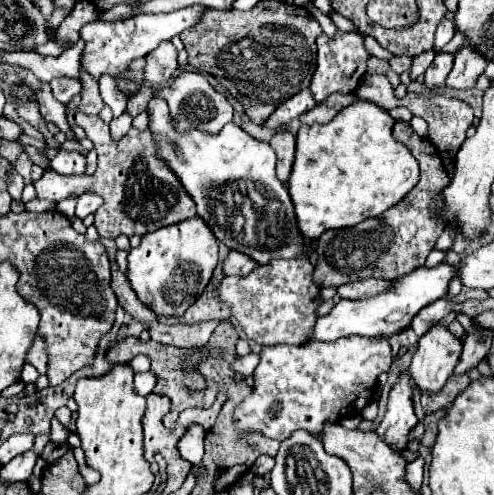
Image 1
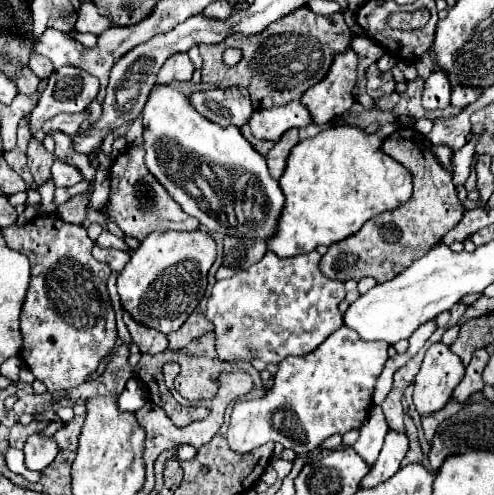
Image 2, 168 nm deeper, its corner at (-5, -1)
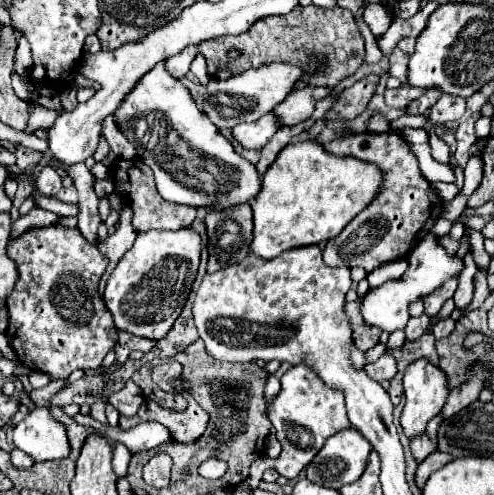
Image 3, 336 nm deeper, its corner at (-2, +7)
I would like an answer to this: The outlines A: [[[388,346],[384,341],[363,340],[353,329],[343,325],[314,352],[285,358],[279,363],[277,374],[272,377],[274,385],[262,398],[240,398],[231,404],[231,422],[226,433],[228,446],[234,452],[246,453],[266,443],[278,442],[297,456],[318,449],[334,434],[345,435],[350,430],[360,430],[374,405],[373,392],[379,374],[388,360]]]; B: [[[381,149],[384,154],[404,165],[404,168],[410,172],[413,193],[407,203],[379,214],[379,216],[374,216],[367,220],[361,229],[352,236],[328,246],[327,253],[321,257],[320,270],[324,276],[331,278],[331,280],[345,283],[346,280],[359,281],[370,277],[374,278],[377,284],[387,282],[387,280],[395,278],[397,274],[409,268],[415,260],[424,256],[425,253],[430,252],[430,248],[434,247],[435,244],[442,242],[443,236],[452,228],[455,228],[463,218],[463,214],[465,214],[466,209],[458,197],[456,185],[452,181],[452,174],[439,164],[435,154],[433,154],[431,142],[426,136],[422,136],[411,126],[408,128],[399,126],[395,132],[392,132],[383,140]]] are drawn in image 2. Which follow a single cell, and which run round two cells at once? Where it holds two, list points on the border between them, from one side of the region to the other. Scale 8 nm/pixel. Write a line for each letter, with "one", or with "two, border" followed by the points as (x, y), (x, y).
A: one
B: one

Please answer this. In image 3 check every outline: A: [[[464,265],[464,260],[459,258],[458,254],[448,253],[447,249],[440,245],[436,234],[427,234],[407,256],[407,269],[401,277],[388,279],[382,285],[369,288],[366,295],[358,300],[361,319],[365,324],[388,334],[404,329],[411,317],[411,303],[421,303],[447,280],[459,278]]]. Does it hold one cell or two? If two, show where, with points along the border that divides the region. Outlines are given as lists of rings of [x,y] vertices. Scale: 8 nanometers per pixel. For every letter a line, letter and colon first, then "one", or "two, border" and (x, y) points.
A: one

